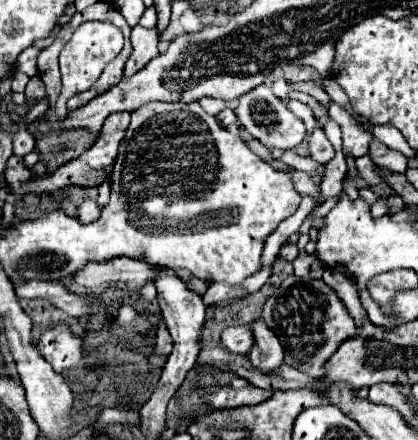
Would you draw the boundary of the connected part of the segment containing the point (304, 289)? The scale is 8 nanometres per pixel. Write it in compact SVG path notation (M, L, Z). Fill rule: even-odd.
M288 275L276 293L266 301L262 317L264 323L280 339L286 363L310 377L322 377L322 365L330 359L330 355L344 339L356 333L354 319L350 317L346 305L340 301L338 293L322 279L304 281L296 275Z

